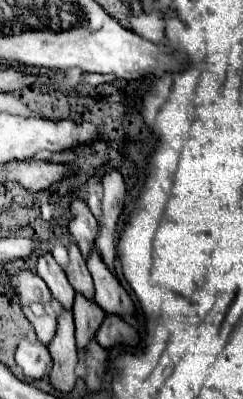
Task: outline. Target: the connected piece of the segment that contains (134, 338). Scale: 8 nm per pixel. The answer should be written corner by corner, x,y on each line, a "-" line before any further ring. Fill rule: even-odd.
107,314
95,340
99,342
99,346
111,350
119,344
125,344
125,346
137,346
139,344
139,334
133,326
129,326
125,320
119,320
117,316
111,316

